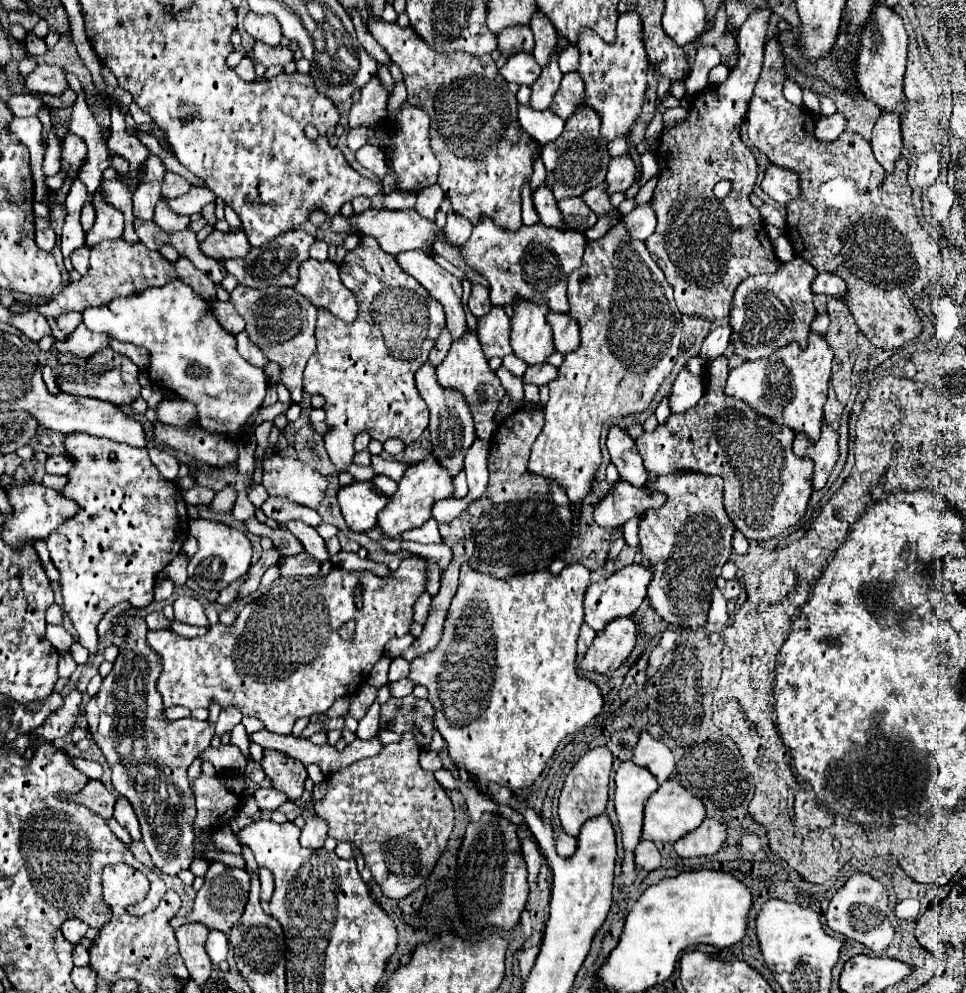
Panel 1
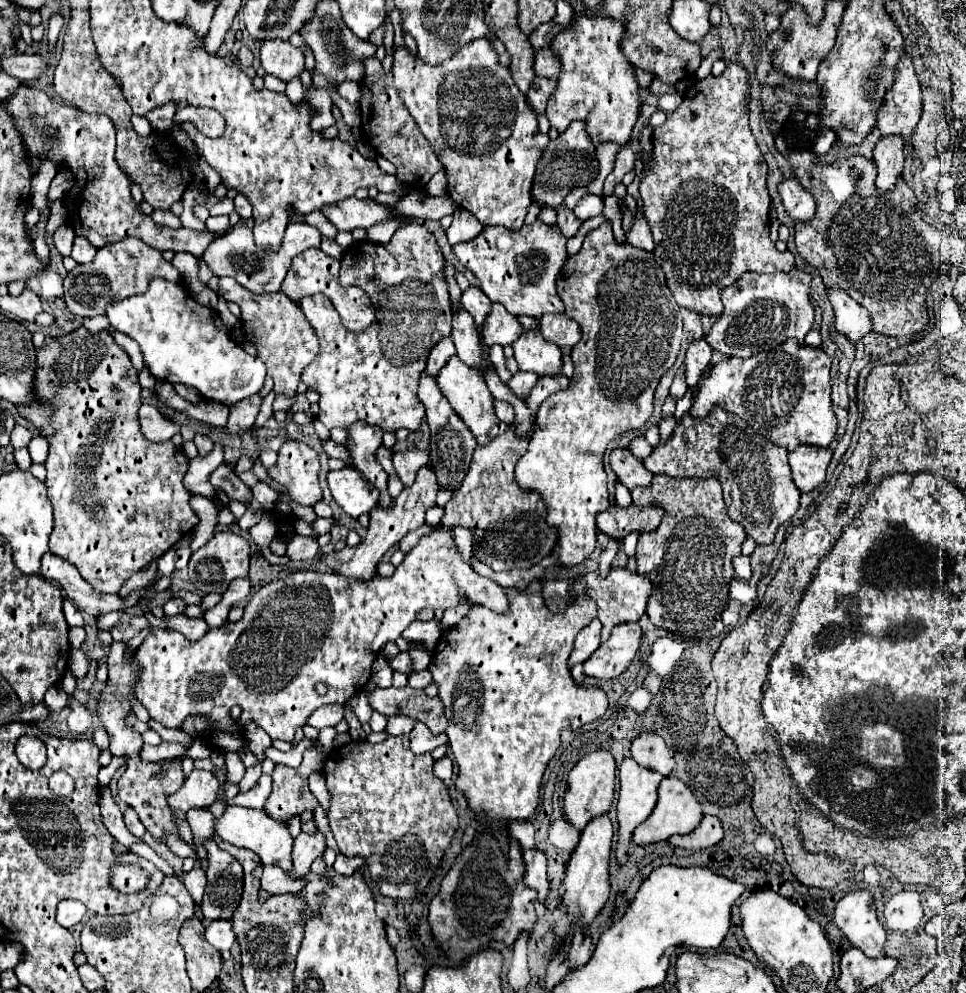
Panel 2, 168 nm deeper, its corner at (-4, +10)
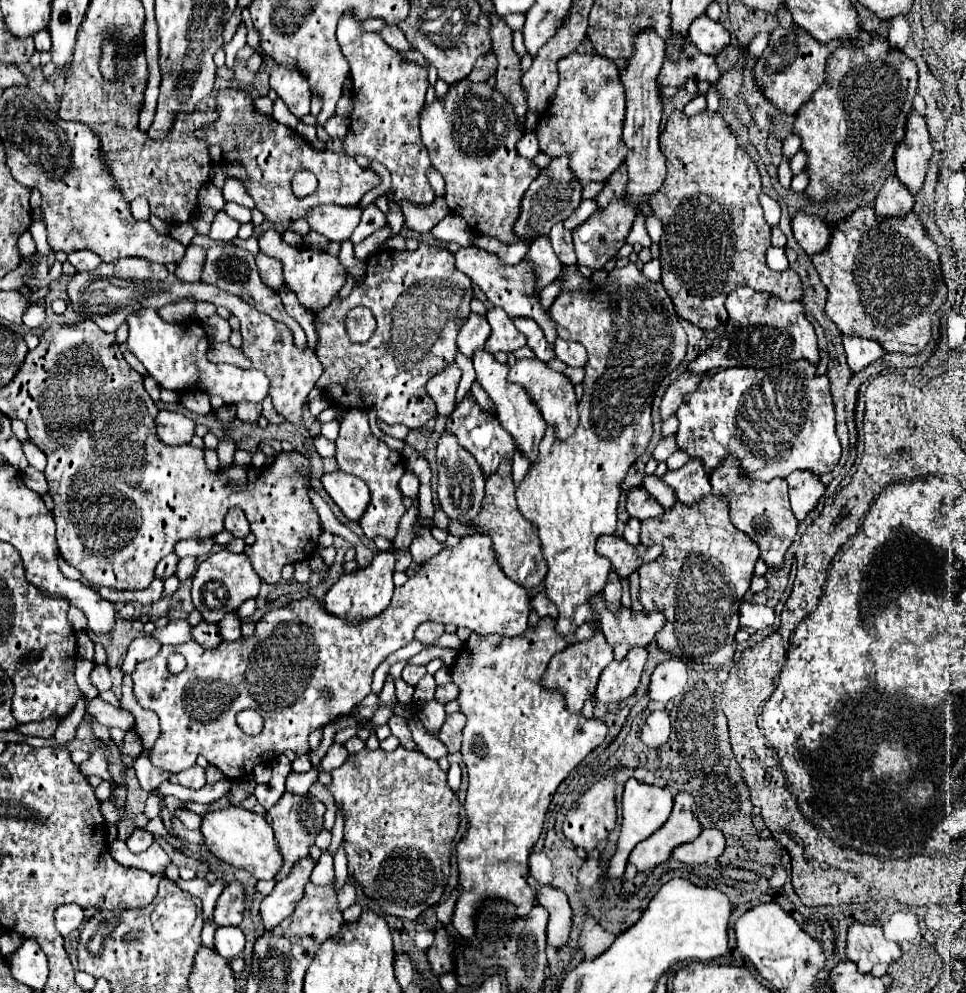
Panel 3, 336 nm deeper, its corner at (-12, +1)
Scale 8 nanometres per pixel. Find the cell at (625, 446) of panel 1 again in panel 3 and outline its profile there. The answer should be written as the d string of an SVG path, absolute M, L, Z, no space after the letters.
M644 487L630 489L628 501L626 501L626 511L630 513L630 517L634 517L638 521L658 519L664 515L664 507Z

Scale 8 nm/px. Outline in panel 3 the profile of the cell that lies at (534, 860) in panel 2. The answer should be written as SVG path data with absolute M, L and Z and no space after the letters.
M534 877L528 879L528 885L536 891L538 903L550 913L548 919L548 945L554 949L562 949L568 941L568 933L572 929L572 909L568 905L568 897L554 889L554 887L544 887Z

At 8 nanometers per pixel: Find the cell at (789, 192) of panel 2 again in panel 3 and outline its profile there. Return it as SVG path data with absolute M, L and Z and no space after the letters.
M796 213L794 221L792 221L792 231L796 237L796 243L800 245L800 249L806 251L806 255L818 255L820 251L824 251L830 243L830 227L806 213Z

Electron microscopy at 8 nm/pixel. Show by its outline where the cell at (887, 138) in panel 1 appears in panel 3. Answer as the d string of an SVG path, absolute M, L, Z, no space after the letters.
M888 177L874 205L876 217L882 217L882 219L904 217L906 213L912 211L912 207L914 207L914 197L910 195L910 191L900 183L900 179Z

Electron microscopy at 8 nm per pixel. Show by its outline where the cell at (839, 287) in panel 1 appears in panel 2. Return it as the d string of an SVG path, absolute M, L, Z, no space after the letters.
M826 286L826 294L836 314L836 330L848 336L850 342L856 344L864 334L872 330L868 310L864 310L864 306L858 306L858 302L850 298L846 290L836 290Z

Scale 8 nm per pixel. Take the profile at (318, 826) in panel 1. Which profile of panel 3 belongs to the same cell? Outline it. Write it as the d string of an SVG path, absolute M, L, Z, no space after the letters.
M310 857L302 859L292 869L292 875L276 883L274 891L268 897L264 897L264 901L260 903L260 919L264 923L264 931L272 931L280 921L292 915L296 903L304 895L304 885L310 881L312 869L314 861Z

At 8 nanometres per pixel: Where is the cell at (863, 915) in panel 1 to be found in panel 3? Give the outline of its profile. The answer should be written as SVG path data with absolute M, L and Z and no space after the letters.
M854 923L848 929L846 955L856 963L860 973L870 973L878 963L896 963L902 957L900 945L888 941L880 925Z

